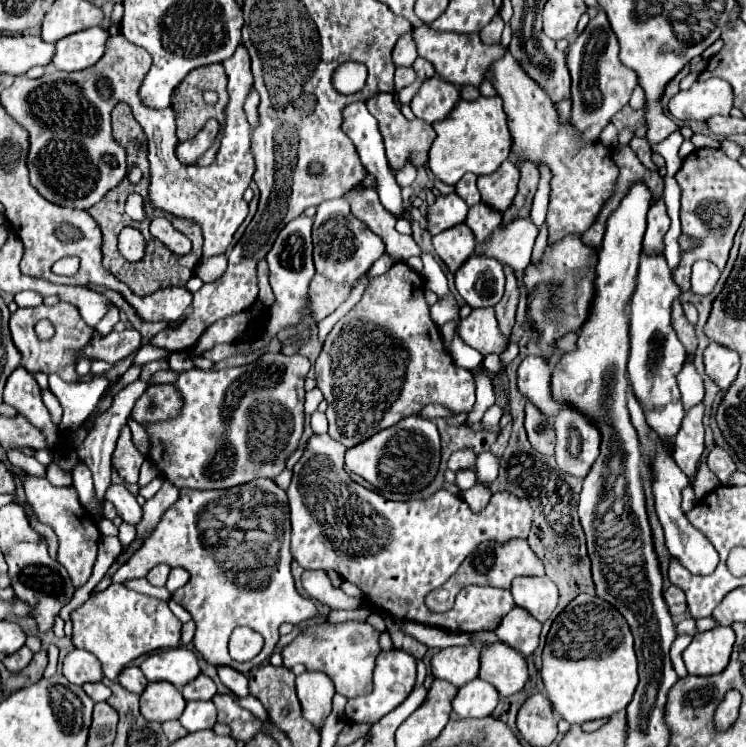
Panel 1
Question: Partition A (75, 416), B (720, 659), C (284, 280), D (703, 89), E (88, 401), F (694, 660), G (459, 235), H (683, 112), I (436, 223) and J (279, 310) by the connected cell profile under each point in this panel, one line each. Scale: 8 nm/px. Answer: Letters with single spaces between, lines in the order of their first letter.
A E
B F
C J
D H
G
I

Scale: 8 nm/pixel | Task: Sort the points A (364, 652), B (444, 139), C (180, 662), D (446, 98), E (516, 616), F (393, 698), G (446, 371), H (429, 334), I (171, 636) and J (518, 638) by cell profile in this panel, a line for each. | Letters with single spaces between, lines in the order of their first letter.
A
B
C
D
E J
F
G H
I

